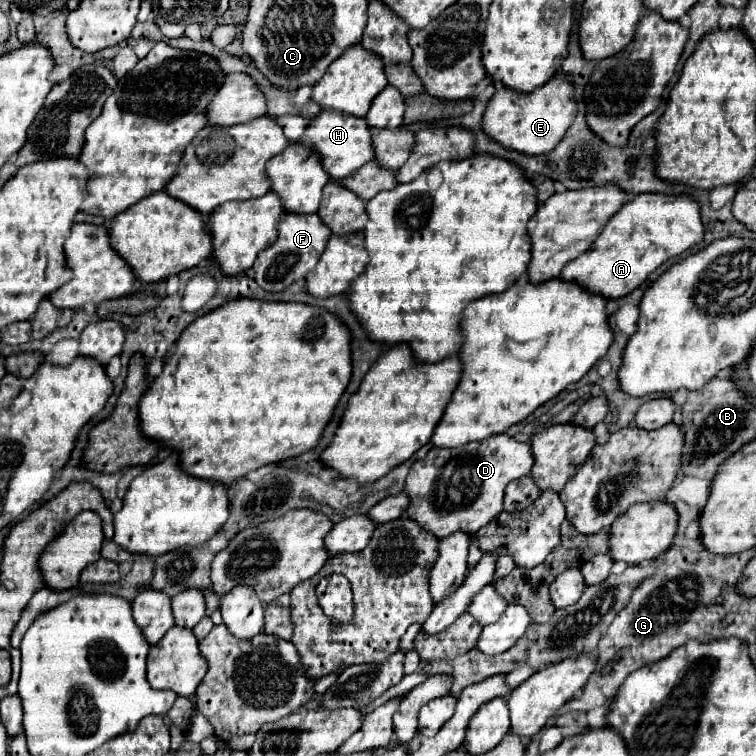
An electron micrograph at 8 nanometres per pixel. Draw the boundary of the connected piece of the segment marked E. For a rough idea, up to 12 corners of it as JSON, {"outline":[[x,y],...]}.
{"outline":[[567,74],[529,96],[499,86],[483,130],[505,148],[545,154],[575,116]]}

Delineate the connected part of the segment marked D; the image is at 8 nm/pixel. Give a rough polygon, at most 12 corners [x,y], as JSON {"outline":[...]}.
{"outline":[[507,434],[433,446],[407,516],[437,538],[501,514],[533,450]]}

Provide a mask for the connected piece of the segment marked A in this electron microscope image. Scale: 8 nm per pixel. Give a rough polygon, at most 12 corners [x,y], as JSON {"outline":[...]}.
{"outline":[[637,194],[563,280],[621,298],[699,244],[693,196]]}

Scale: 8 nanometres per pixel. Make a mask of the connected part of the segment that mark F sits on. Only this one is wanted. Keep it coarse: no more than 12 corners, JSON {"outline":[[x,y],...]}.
{"outline":[[285,214],[253,264],[267,292],[317,266],[331,230],[317,214]]}

